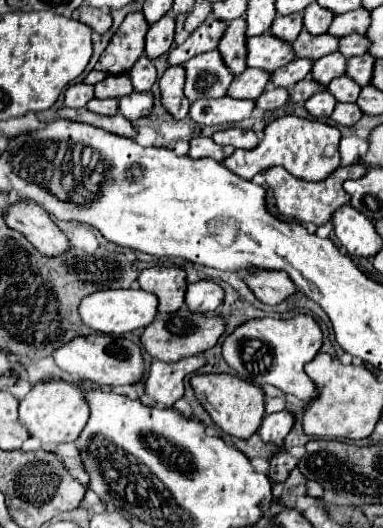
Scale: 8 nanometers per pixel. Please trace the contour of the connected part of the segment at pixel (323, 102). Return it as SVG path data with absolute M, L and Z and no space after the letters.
M322 90L322 92L316 92L312 98L306 100L304 108L314 116L314 118L328 118L332 114L336 106L336 100L334 96L330 96L330 92Z

